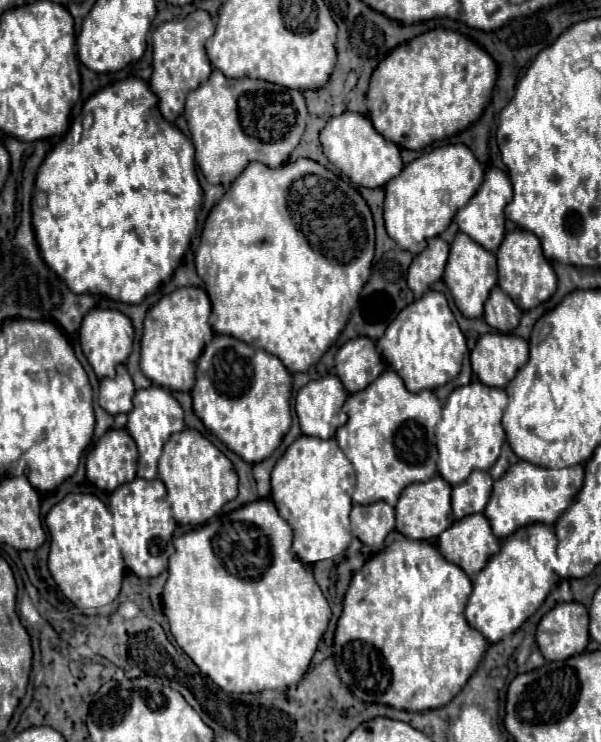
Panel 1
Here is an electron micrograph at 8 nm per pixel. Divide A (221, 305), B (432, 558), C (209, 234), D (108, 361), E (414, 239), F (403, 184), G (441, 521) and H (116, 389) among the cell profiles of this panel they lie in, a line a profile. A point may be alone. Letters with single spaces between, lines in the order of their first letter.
A C
B
D
E F
G
H

